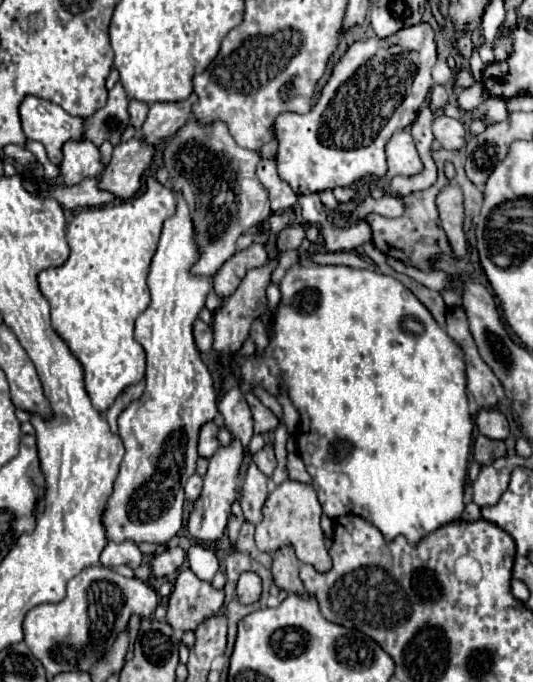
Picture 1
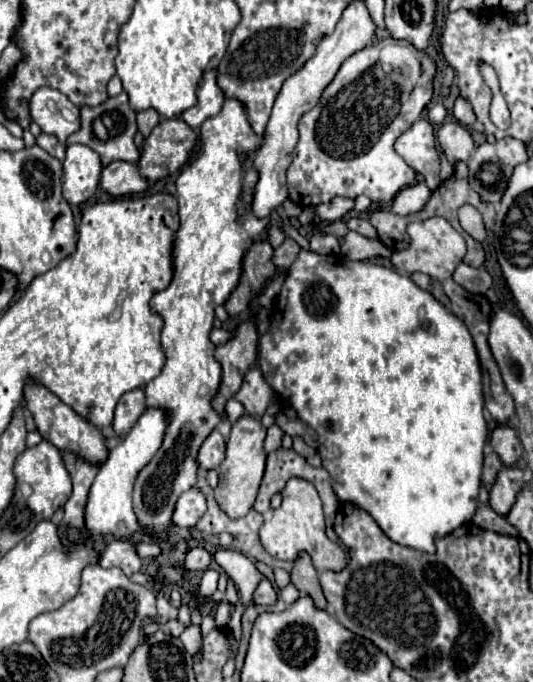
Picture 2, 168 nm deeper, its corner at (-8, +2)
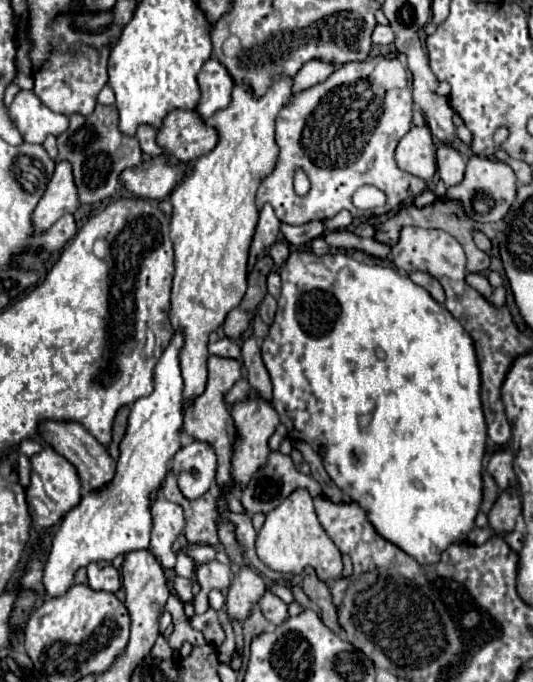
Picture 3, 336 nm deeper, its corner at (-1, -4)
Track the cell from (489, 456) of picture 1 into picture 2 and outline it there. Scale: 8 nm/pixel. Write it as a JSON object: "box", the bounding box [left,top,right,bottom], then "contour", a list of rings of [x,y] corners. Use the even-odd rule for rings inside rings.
{"box":[483,452,503,488],"contour":[[[491,452],[491,454],[485,456],[485,462],[483,462],[483,482],[485,482],[487,488],[491,488],[497,472],[501,468],[503,468],[503,462],[501,462],[501,458],[495,452]]]}

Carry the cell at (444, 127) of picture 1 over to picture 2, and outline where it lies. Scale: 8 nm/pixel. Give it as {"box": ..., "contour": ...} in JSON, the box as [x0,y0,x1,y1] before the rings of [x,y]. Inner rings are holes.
{"box":[437,122,475,164],"contour":[[[447,122],[443,124],[439,130],[437,130],[437,140],[439,140],[439,146],[443,148],[447,160],[453,164],[457,160],[463,160],[467,162],[475,144],[473,144],[473,138],[471,138],[471,132],[459,124],[459,122]]]}

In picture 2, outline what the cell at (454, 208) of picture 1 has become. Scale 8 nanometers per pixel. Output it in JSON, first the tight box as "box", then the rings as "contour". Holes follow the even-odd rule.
{"box":[459,206,485,242],"contour":[[[463,206],[459,210],[459,224],[471,238],[475,238],[479,242],[485,240],[485,228],[483,228],[481,214],[473,206]]]}

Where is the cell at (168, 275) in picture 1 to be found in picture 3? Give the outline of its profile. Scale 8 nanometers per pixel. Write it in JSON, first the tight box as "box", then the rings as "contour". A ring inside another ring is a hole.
{"box":[170,76,292,404],"contour":[[[278,76],[264,96],[256,98],[250,86],[236,84],[232,104],[212,114],[206,124],[218,130],[218,144],[212,152],[198,158],[184,180],[172,190],[170,202],[174,216],[170,222],[170,238],[174,244],[174,272],[170,322],[174,330],[186,330],[186,346],[182,348],[184,404],[192,396],[204,392],[208,336],[222,326],[226,314],[236,308],[246,292],[246,262],[252,236],[258,224],[254,204],[256,190],[278,160],[278,144],[274,140],[274,122],[282,106],[292,98],[290,76]]]}

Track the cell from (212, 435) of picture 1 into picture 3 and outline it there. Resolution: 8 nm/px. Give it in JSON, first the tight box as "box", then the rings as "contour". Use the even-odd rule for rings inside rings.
{"box":[172,440,216,500],"contour":[[[192,440],[178,450],[172,460],[172,472],[176,472],[178,486],[188,500],[196,500],[208,492],[216,476],[216,454],[206,442]]]}

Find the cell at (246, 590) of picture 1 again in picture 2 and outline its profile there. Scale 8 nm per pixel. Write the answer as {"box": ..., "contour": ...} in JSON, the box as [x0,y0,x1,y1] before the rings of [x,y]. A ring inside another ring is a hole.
{"box":[253,578,277,606],"contour":[[[267,578],[261,580],[259,586],[253,592],[253,602],[255,604],[267,604],[269,606],[269,604],[275,604],[275,600],[277,600],[277,594],[275,594],[271,582]]]}

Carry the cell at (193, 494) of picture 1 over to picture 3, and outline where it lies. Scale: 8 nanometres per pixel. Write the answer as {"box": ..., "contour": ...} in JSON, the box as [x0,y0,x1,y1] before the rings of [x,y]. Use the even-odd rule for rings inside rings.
{"box":[150,496,186,568],"contour":[[[158,496],[154,504],[154,526],[152,526],[150,550],[156,554],[156,558],[162,562],[164,568],[174,568],[176,564],[176,554],[172,552],[172,544],[182,534],[184,524],[186,522],[182,518],[182,508]]]}

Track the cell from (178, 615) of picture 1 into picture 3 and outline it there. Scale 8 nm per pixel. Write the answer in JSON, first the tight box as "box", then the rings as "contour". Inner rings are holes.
{"box":[152,636,174,660],"contour":[[[158,636],[152,648],[152,658],[154,660],[172,660],[174,658],[174,650],[168,646],[168,640],[164,636]]]}

